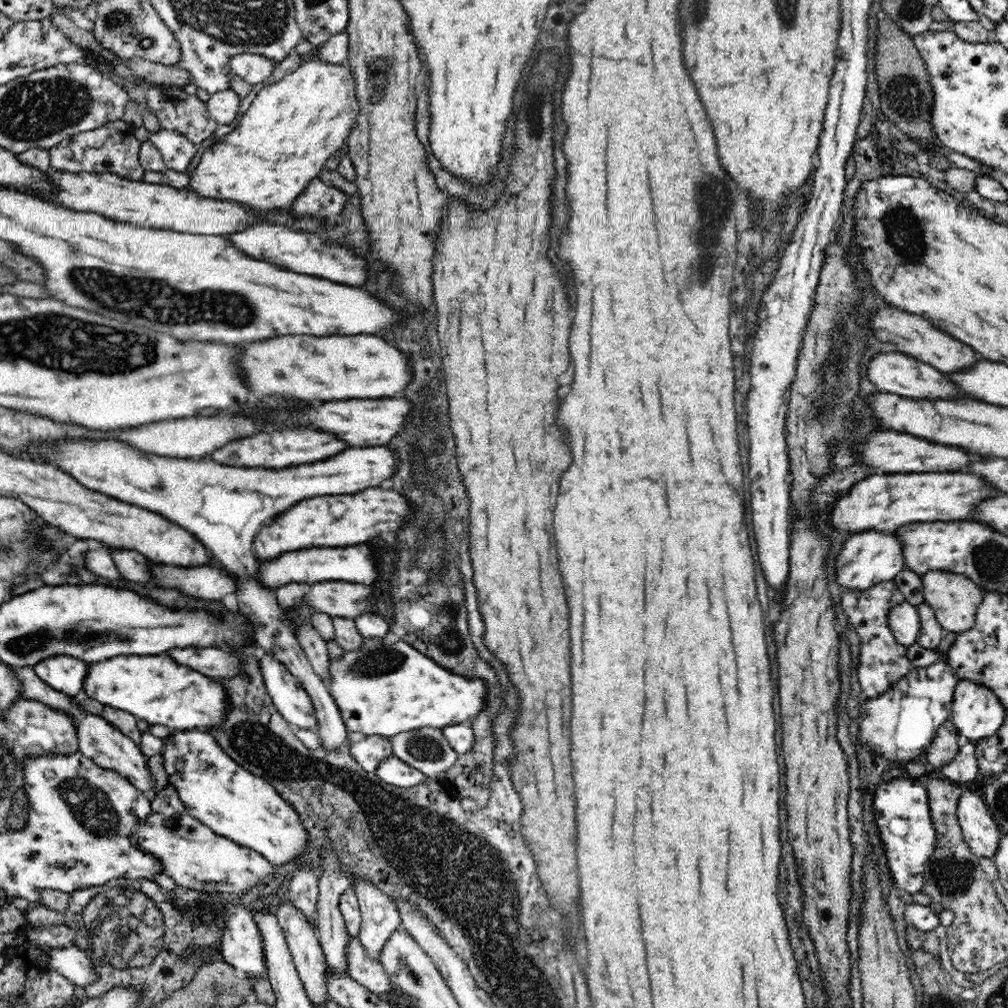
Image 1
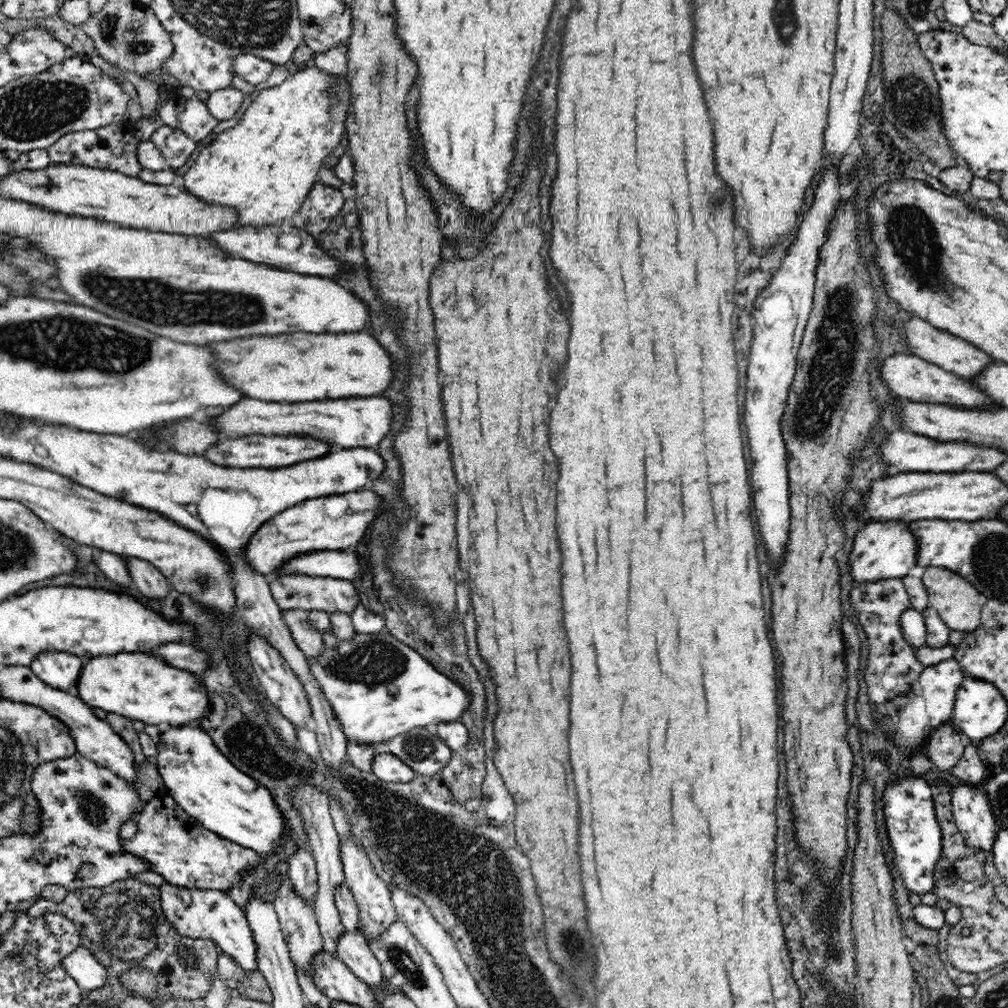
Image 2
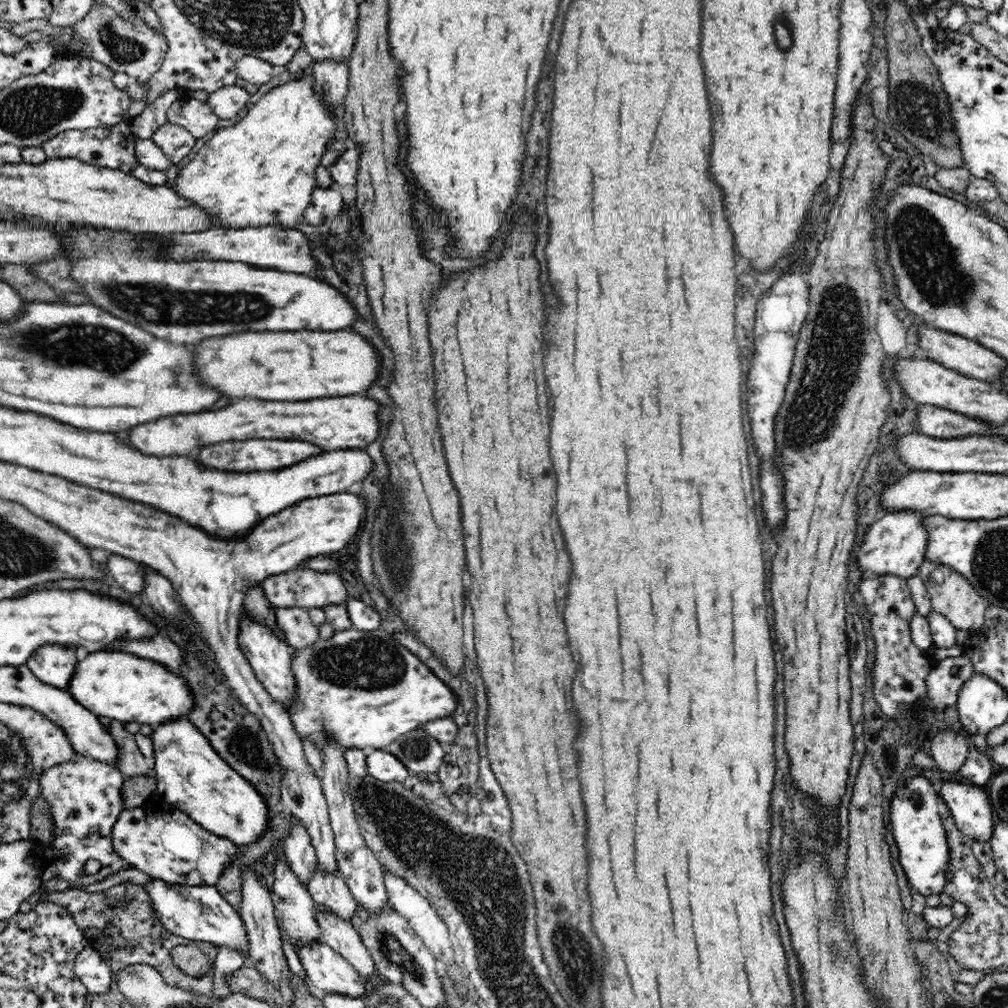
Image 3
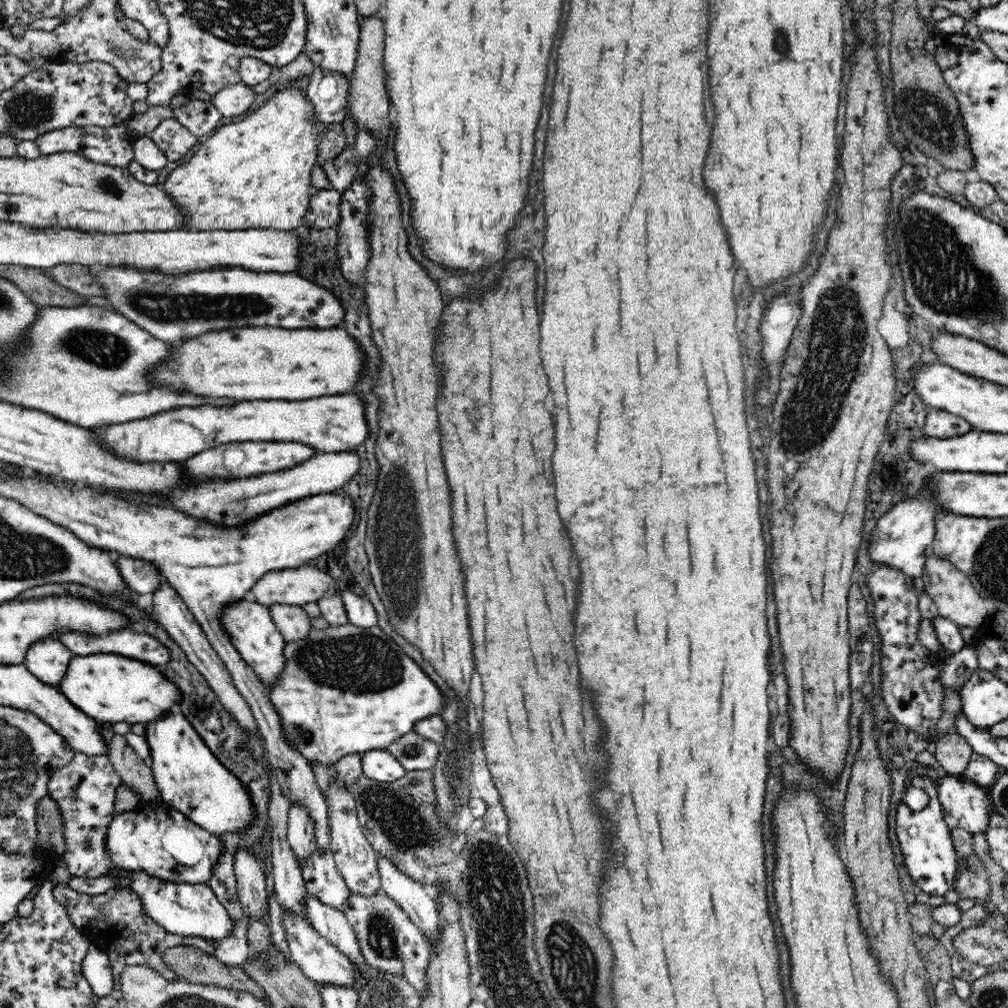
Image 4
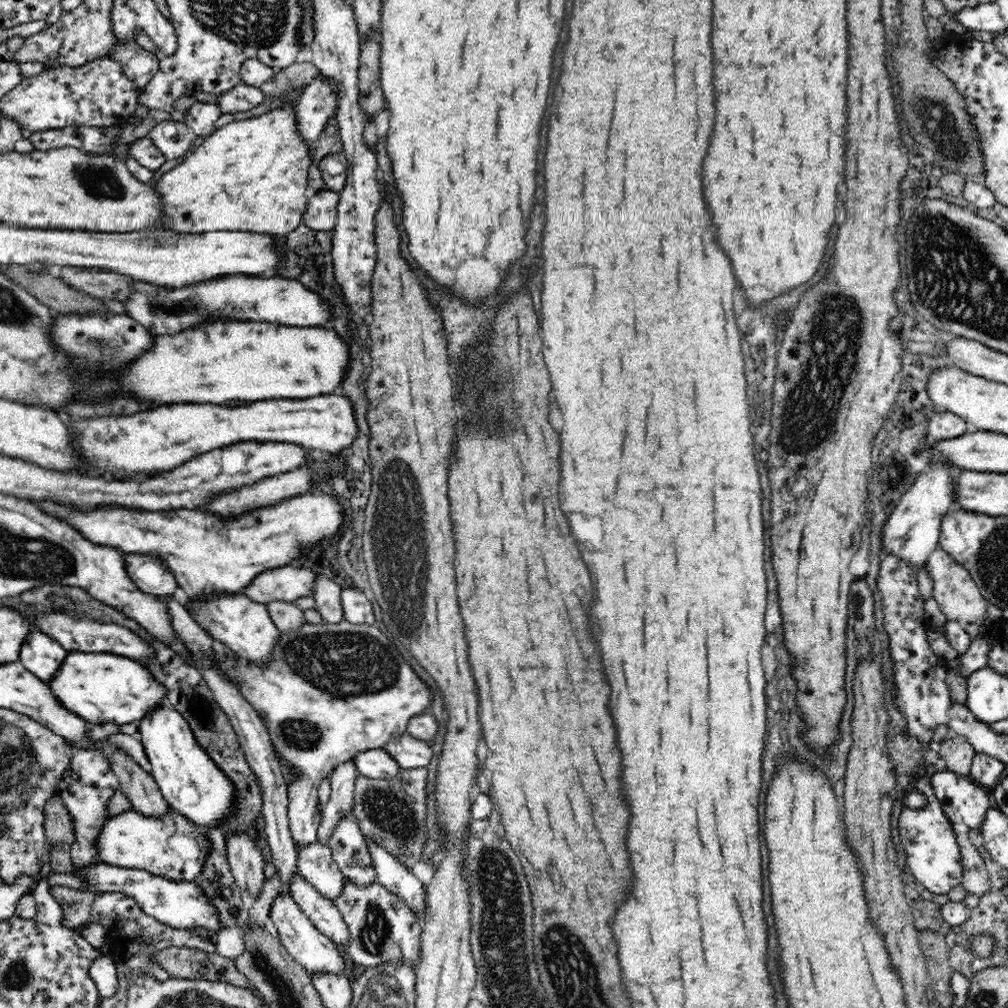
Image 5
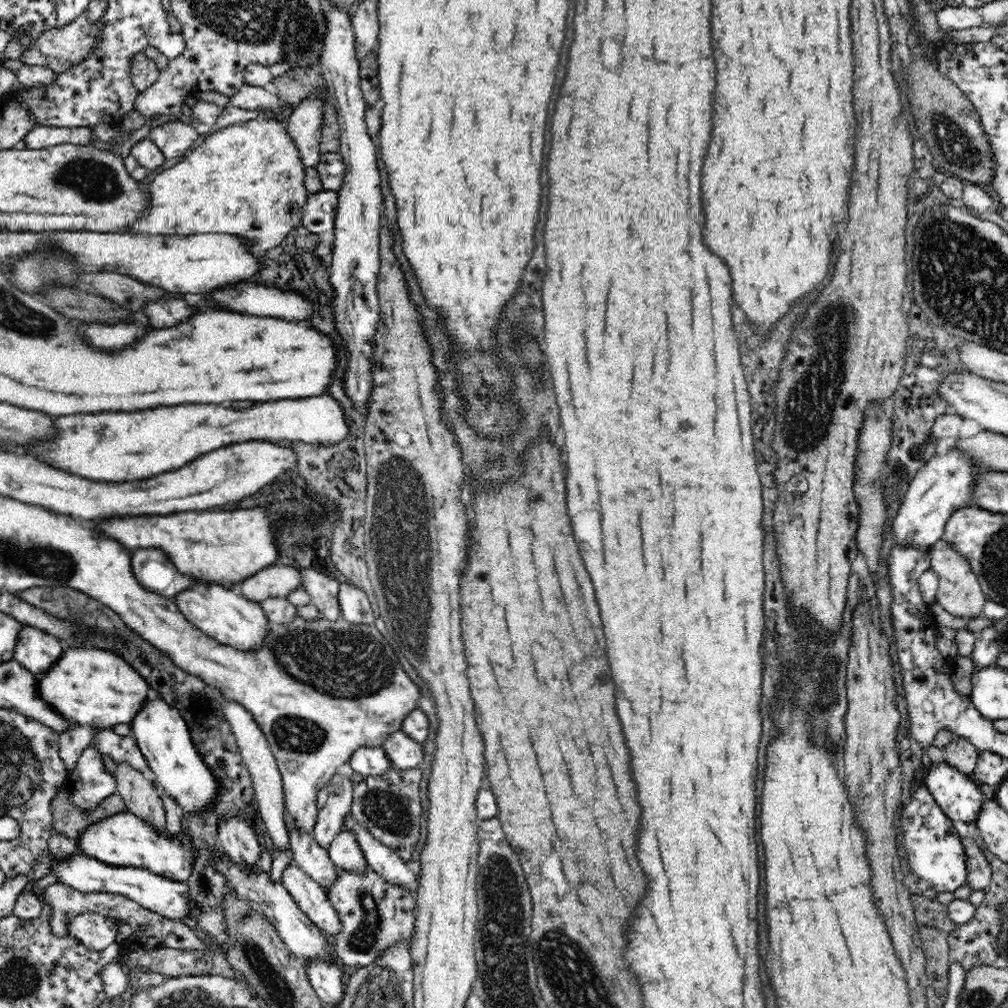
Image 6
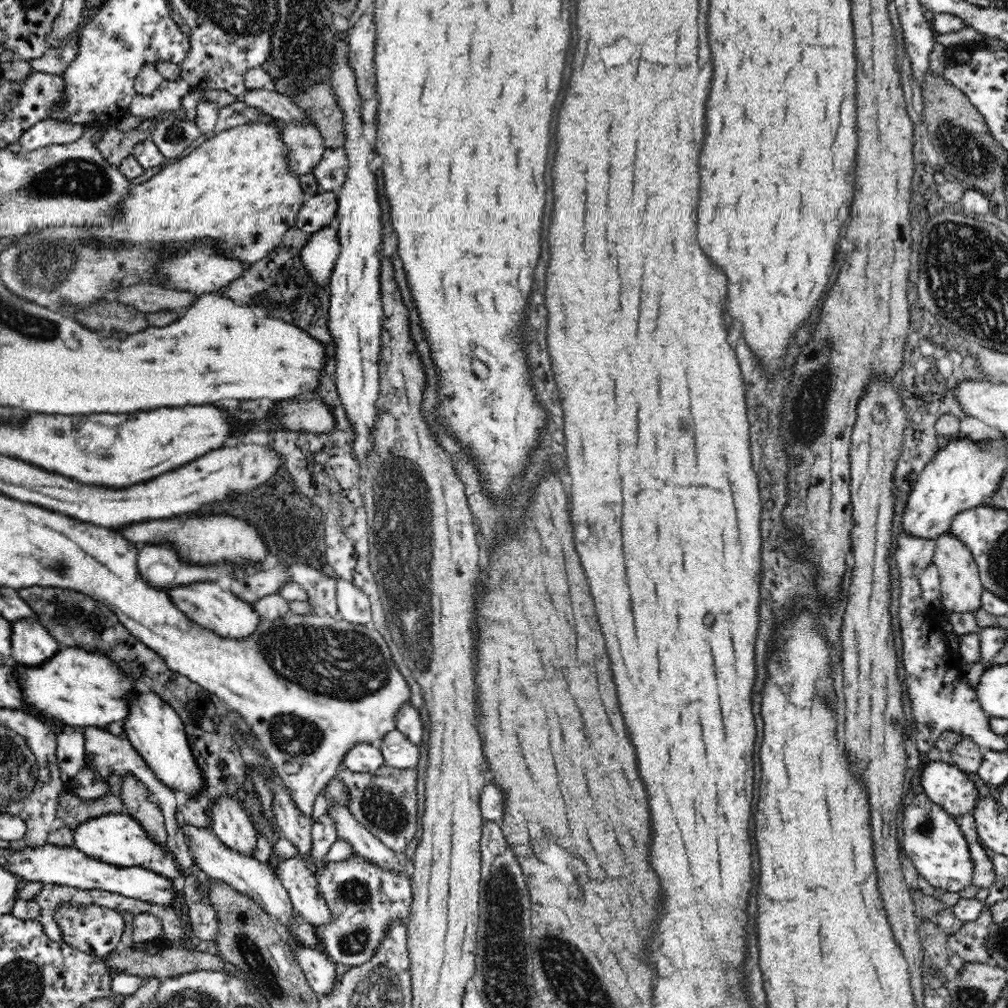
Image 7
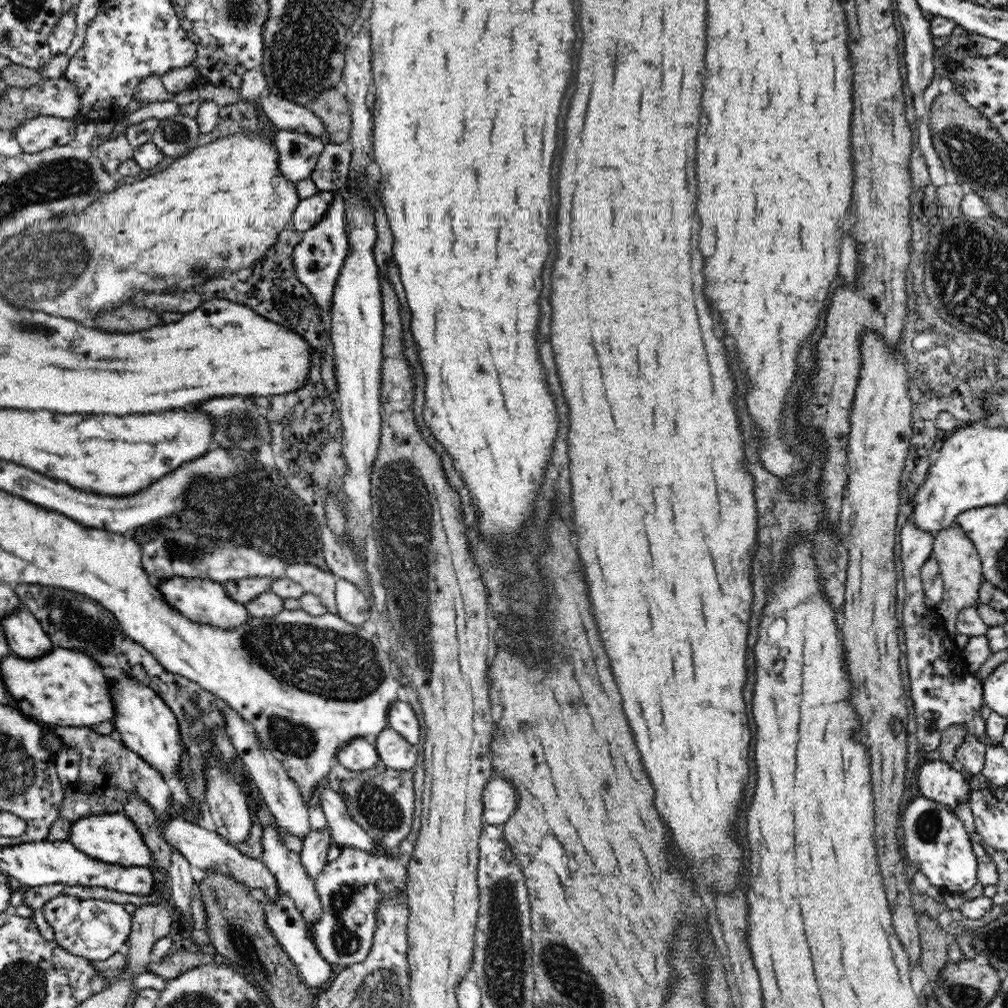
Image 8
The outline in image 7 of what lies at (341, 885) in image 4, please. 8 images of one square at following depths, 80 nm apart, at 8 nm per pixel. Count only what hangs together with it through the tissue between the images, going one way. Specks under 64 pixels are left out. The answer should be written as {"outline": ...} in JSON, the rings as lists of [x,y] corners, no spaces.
{"outline":[[[276,775],[272,780],[272,801],[274,801],[274,817],[280,827],[281,837],[288,839],[294,845],[296,856],[302,859],[314,876],[325,870],[327,861],[316,859],[313,852],[311,829],[313,820],[307,819],[298,807],[292,805],[291,796],[282,780]]]}

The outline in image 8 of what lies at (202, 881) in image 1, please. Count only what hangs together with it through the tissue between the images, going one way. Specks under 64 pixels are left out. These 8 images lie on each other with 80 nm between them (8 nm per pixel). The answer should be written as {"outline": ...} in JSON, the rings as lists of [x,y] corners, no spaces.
{"outline":[[[124,813],[100,814],[82,818],[73,824],[70,841],[88,856],[106,861],[108,864],[155,868],[153,853],[150,852],[149,845],[145,843],[145,840],[142,840],[141,832]]]}

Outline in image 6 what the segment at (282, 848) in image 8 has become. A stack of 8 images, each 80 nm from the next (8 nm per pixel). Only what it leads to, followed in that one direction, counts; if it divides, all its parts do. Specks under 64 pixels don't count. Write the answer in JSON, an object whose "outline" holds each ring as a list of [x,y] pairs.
{"outline":[[[293,863],[284,869],[281,882],[302,912],[326,936],[336,938],[343,926],[323,887]]]}

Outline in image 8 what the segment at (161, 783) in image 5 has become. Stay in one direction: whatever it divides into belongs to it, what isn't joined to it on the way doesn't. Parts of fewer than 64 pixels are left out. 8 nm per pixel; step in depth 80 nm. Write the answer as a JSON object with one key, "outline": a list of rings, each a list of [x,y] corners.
{"outline":[[[124,676],[112,680],[116,716],[113,720],[114,735],[123,742],[124,747],[137,753],[151,768],[158,770],[164,778],[188,779],[190,773],[184,772],[181,764],[185,751],[179,732],[177,716],[166,706],[165,700],[149,686],[139,683],[134,677]]]}

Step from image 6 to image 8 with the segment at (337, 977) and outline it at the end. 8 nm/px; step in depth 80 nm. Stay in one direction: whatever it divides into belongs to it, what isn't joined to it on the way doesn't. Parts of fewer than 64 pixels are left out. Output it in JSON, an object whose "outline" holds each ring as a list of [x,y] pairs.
{"outline":[[[286,893],[282,894],[282,898],[276,900],[274,904],[263,903],[263,907],[265,908],[265,917],[268,920],[269,927],[272,929],[273,936],[277,937],[278,944],[281,944],[289,959],[297,965],[298,972],[301,972],[303,982],[311,990],[317,992],[324,990],[338,968],[330,964],[321,955],[321,952],[318,952],[317,946],[311,939],[309,924],[303,919],[302,913],[295,907]]]}

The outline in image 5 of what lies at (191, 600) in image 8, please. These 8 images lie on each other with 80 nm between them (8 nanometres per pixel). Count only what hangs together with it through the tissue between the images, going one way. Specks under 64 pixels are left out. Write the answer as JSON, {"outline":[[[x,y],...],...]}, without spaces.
{"outline":[[[242,592],[232,595],[212,594],[210,600],[202,600],[198,608],[195,608],[196,605],[188,602],[185,607],[193,619],[216,641],[229,645],[238,657],[259,668],[268,668],[272,664],[273,652],[280,636],[278,627],[273,623],[264,604],[250,600]]]}

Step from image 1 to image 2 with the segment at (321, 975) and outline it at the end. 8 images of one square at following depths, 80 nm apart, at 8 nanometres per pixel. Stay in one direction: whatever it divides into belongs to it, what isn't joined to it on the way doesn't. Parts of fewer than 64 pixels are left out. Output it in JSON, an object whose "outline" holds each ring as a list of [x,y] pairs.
{"outline":[[[287,877],[280,882],[280,888],[278,888],[276,898],[274,898],[273,907],[277,912],[279,923],[294,964],[299,966],[302,970],[305,970],[313,980],[313,976],[311,976],[313,969],[311,968],[311,960],[324,948],[324,939],[322,939],[322,933],[320,932],[318,923],[316,922],[316,913],[314,912],[312,903],[307,902],[306,900],[300,900],[299,896],[295,895],[294,888],[292,888],[290,879]]]}

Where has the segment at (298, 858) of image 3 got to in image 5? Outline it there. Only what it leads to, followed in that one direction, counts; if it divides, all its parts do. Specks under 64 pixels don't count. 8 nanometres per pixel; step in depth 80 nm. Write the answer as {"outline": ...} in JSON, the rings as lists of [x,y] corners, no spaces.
{"outline":[[[346,620],[334,623],[320,623],[317,625],[310,624],[308,622],[302,623],[299,629],[284,633],[279,631],[280,639],[278,639],[276,650],[273,652],[273,662],[268,668],[259,668],[255,664],[250,664],[246,660],[240,658],[241,666],[235,666],[235,660],[231,658],[225,658],[222,656],[221,651],[218,650],[217,662],[220,662],[219,667],[226,673],[228,678],[238,687],[239,693],[258,711],[261,718],[262,715],[266,717],[268,721],[268,734],[273,741],[273,744],[277,746],[279,752],[281,752],[282,758],[285,758],[286,762],[289,762],[296,772],[296,778],[294,782],[287,786],[289,804],[287,806],[289,819],[289,828],[291,831],[291,839],[294,839],[296,848],[302,848],[308,846],[308,844],[317,842],[318,840],[318,828],[320,823],[317,791],[323,779],[330,777],[332,771],[338,766],[353,760],[358,754],[362,752],[370,751],[376,748],[385,749],[386,744],[390,742],[394,737],[407,732],[410,720],[414,717],[426,712],[427,708],[432,702],[432,692],[428,688],[428,685],[416,675],[412,667],[408,665],[407,660],[398,649],[396,642],[390,637],[384,635],[374,625],[367,624],[352,624]]]}

